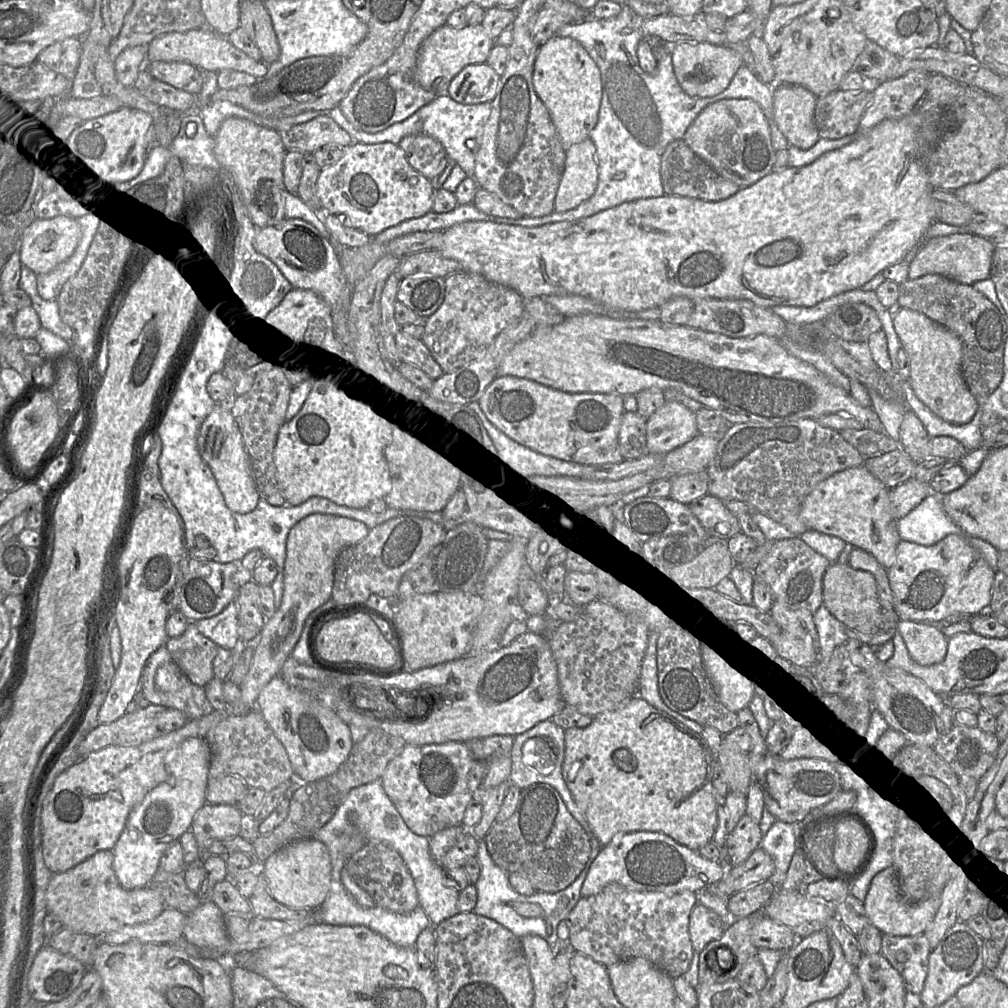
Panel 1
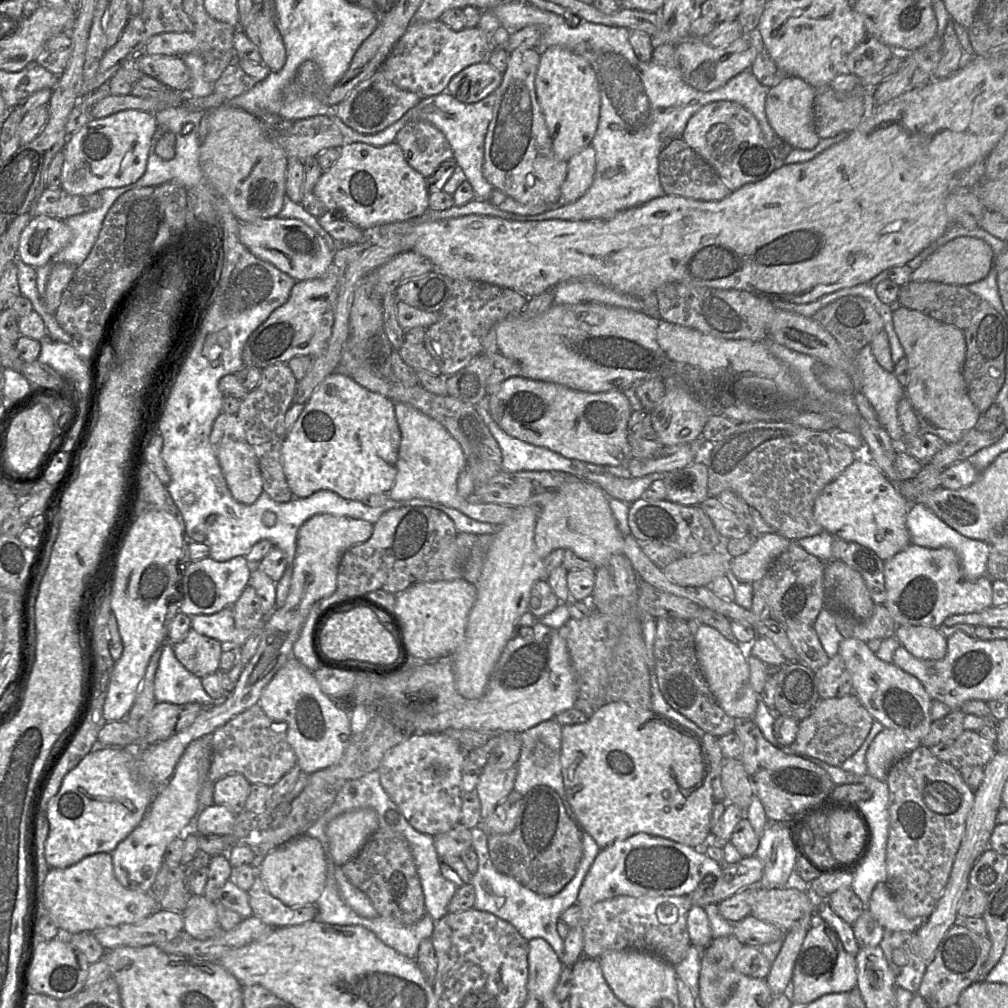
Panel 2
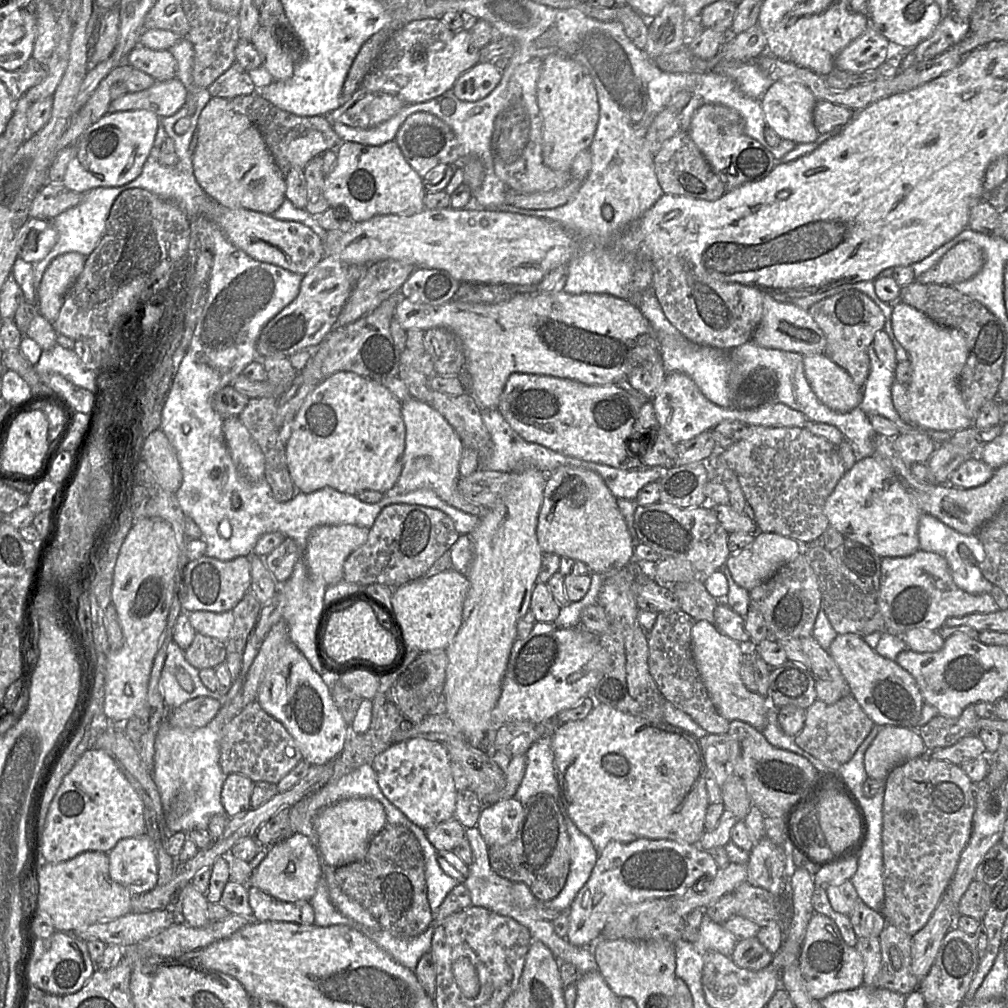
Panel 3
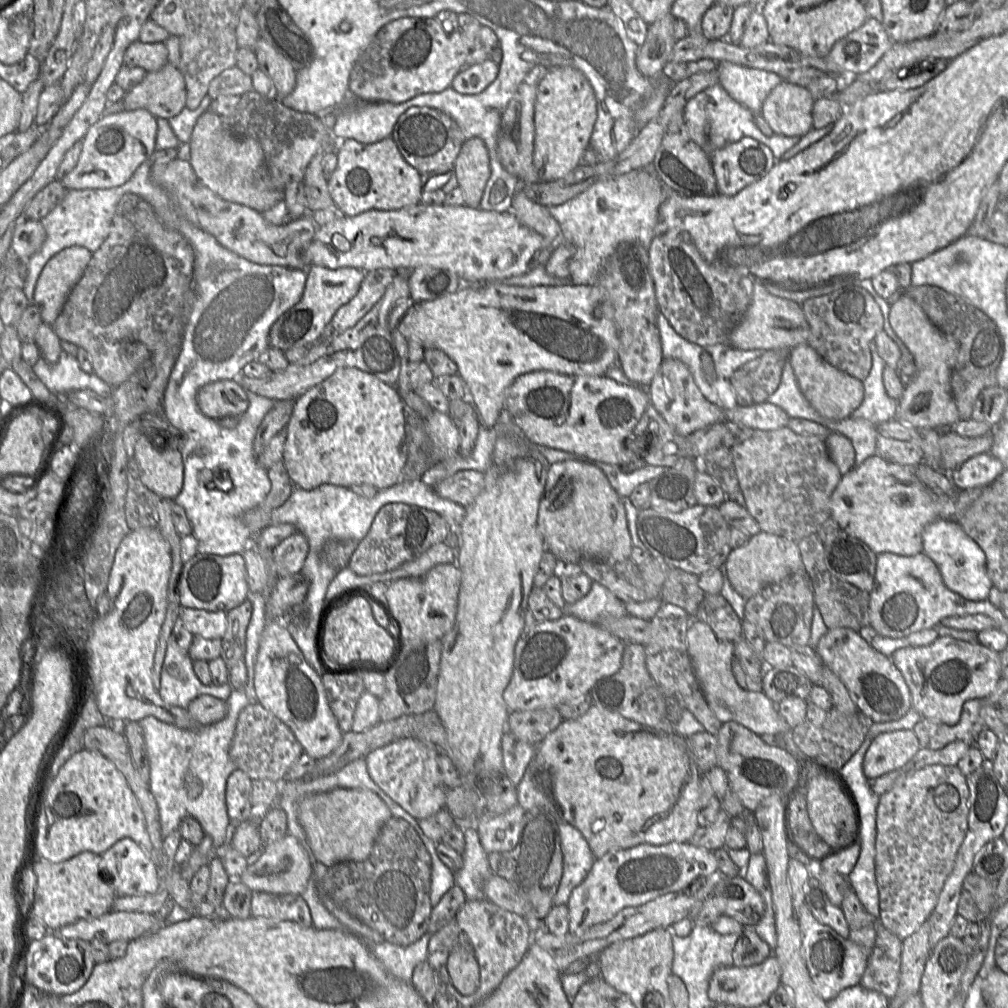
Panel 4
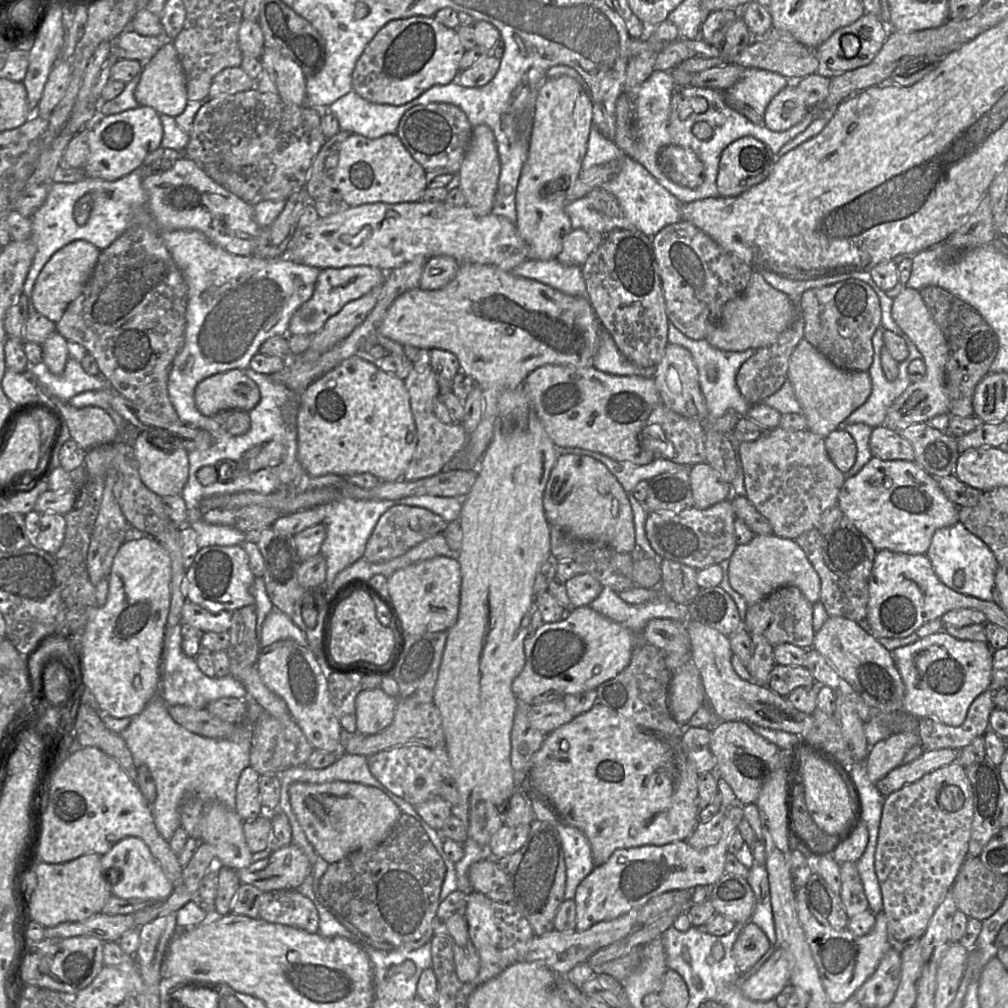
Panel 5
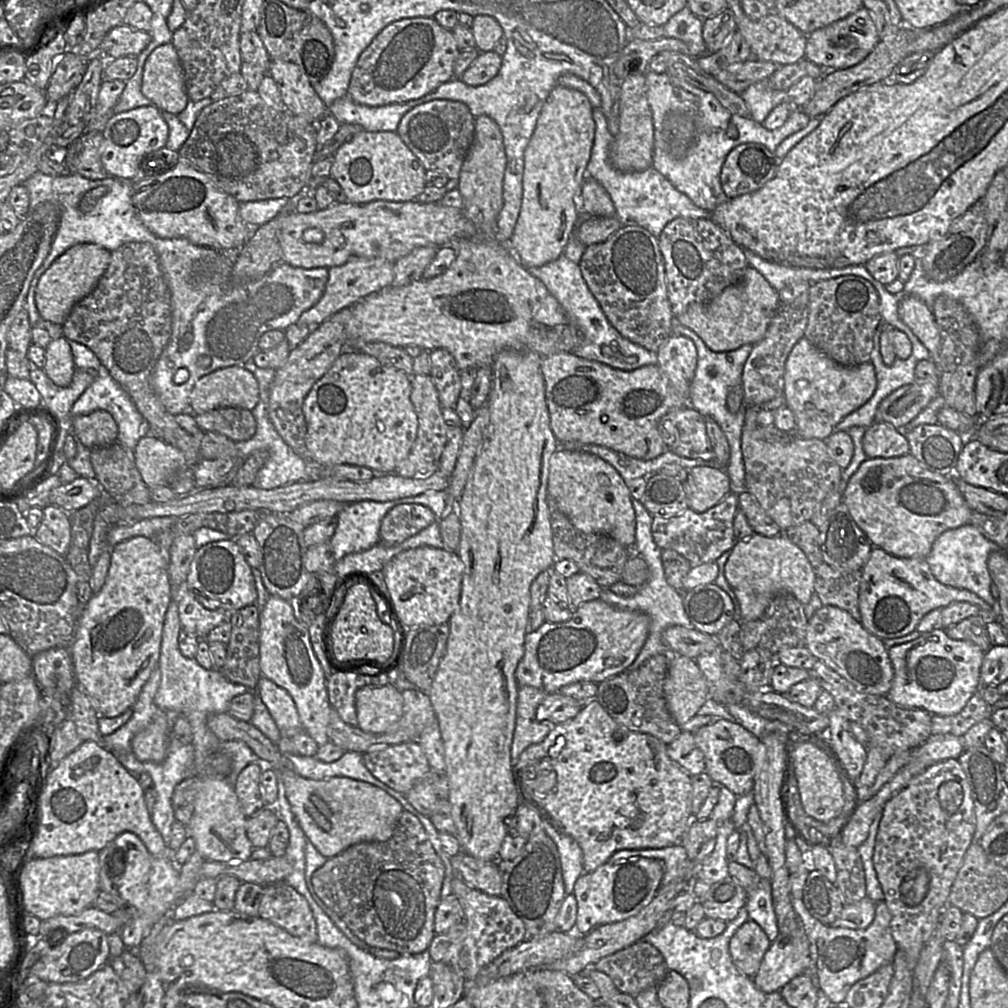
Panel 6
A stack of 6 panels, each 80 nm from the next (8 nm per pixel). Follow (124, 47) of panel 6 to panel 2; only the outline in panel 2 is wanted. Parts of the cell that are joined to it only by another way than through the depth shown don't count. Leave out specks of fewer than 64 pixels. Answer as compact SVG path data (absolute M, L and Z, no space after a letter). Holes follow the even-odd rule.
M139 52L135 65L145 75L155 78L174 91L188 91L191 75L181 56Z

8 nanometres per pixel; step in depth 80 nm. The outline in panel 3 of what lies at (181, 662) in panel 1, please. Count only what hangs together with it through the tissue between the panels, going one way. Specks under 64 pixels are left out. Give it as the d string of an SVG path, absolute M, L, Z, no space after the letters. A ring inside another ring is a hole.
M196 633L191 645L184 650L187 661L196 669L215 668L227 656L226 645L217 638Z

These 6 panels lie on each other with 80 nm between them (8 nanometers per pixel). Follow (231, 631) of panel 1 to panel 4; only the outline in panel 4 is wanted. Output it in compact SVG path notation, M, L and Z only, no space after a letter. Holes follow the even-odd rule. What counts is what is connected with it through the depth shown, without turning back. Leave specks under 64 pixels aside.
M181 606L180 618L193 635L222 639L228 625L227 611L207 611Z

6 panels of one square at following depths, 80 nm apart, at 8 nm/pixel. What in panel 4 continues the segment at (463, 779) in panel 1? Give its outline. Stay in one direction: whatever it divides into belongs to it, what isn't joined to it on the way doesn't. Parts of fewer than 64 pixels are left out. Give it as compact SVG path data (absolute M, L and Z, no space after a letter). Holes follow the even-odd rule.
M417 739L396 740L369 753L365 759L372 780L394 802L416 820L436 814L446 807L446 786L440 773L438 754Z

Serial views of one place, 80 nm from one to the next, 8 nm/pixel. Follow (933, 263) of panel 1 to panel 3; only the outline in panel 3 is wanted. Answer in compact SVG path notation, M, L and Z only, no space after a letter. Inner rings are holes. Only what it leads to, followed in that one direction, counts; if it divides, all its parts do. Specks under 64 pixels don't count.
M961 241L951 247L940 261L918 276L919 283L954 285L973 278L985 262L983 250L973 242Z

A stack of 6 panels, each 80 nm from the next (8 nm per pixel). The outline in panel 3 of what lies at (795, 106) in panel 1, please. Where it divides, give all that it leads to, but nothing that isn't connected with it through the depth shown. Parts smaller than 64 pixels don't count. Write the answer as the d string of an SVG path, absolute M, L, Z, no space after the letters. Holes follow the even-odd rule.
M789 80L774 82L761 98L761 106L766 124L772 128L781 139L800 143L814 142L818 136L814 124L814 107L817 99L805 85Z

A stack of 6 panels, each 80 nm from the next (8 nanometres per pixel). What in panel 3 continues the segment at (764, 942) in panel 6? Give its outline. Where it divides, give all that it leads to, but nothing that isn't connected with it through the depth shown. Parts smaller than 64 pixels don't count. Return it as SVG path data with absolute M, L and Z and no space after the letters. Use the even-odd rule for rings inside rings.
M757 937L739 940L731 955L732 961L740 968L758 971L769 966L774 958Z

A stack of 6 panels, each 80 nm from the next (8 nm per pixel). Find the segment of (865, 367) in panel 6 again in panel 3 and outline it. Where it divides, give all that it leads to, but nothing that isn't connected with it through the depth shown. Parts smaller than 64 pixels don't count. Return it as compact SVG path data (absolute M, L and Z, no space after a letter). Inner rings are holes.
M810 354L803 358L806 379L821 403L829 409L847 413L859 407L863 398L863 387L859 387L852 377L824 354Z

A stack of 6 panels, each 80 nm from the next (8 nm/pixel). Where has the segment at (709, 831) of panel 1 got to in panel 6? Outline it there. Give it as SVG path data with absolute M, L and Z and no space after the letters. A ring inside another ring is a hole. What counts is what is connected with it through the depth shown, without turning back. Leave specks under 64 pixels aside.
M595 697L593 701L584 704L575 717L553 726L542 742L527 747L521 753L519 757L521 761L517 764L517 776L521 778L525 777L532 783L538 777L540 777L541 781L541 783L535 784L535 795L538 800L527 799L524 791L521 790L523 800L530 802L535 807L542 820L547 821L558 832L570 836L579 844L583 852L583 868L586 873L596 870L619 850L660 849L680 844L684 832L693 820L691 813L691 775L686 773L676 762L668 757L666 752L667 744L650 734L633 731L627 731L625 736L620 741L617 741L613 735L620 729L621 726L612 719ZM548 773L549 776L546 777ZM551 783L552 788L547 791L546 787L551 785Z

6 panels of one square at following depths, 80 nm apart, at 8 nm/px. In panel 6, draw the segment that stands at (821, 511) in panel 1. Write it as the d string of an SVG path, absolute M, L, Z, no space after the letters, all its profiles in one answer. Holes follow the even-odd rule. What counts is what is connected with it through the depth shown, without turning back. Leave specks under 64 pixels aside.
M908 453L903 456L893 457L893 458L867 458L859 466L858 470L851 476L849 481L844 485L842 489L842 501L848 507L848 510L857 523L857 525L865 532L870 542L874 547L879 547L885 550L887 553L903 558L913 558L913 557L922 557L926 558L930 553L932 546L937 539L937 537L942 534L944 531L949 529L958 528L962 525L970 523L973 510L967 504L966 500L959 491L956 482L954 480L954 475L943 475L937 472L934 472L924 465L922 465L911 453Z

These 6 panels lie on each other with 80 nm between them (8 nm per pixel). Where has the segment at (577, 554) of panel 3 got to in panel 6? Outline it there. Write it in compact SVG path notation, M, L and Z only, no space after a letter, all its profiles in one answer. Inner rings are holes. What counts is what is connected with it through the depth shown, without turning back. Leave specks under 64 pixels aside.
M556 450L549 460L547 493L576 529L606 534L625 547L635 543L635 512L629 488L620 474L600 457L584 451Z

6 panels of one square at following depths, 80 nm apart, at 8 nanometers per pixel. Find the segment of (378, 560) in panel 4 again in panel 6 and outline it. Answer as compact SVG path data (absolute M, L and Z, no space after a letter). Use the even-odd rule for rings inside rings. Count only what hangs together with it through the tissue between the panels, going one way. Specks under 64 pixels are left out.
M421 504L397 505L381 522L378 545L400 544L436 521L434 513Z

